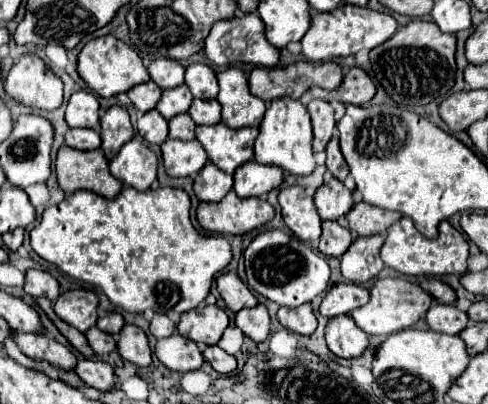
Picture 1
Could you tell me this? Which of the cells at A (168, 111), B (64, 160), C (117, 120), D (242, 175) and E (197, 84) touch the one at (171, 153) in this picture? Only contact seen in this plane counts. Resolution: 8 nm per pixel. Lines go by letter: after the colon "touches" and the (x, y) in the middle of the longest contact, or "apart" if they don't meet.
A: apart
B: apart
C: apart
D: apart
E: apart

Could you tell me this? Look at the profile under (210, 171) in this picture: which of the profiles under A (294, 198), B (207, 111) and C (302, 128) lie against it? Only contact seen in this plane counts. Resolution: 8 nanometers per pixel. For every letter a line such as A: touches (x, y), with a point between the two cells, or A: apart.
A: apart
B: apart
C: apart

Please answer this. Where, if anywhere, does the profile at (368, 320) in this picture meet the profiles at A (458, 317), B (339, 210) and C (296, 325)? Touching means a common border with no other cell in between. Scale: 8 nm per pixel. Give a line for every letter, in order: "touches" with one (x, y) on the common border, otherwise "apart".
A: touches (428, 310)
B: apart
C: apart

